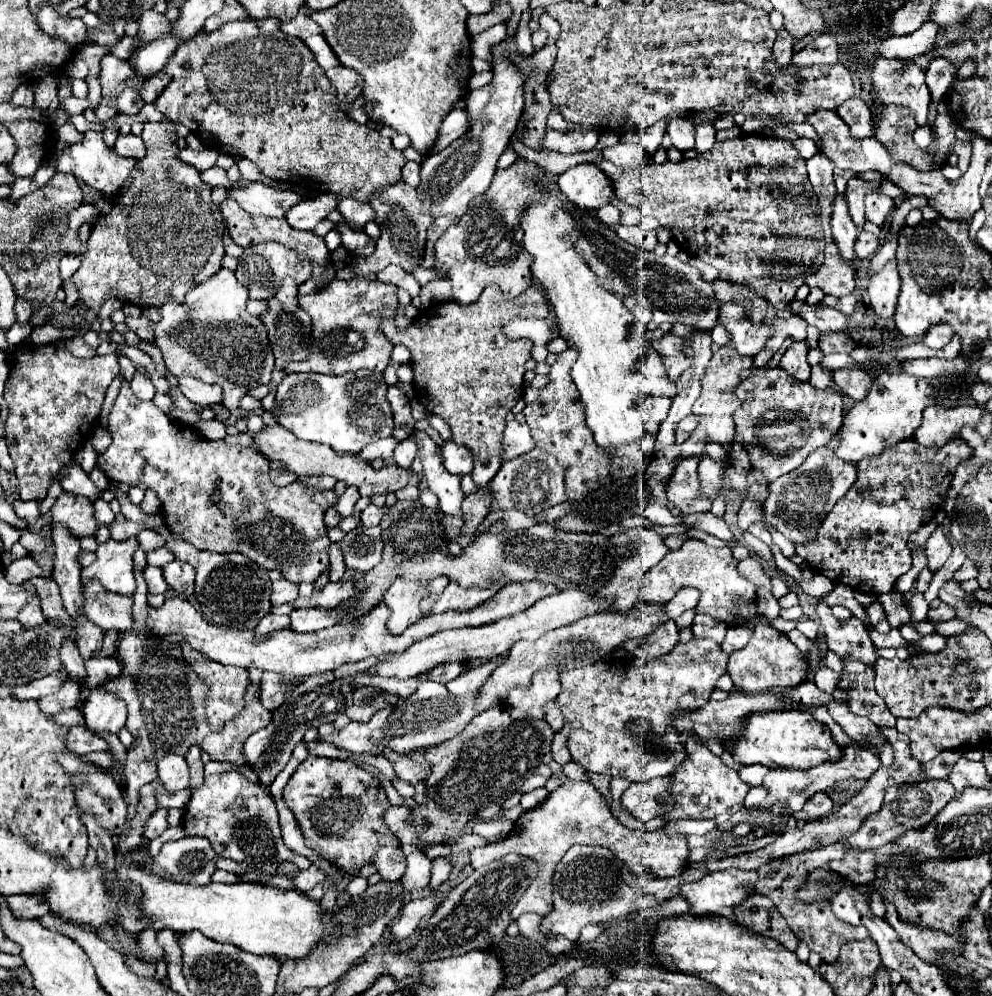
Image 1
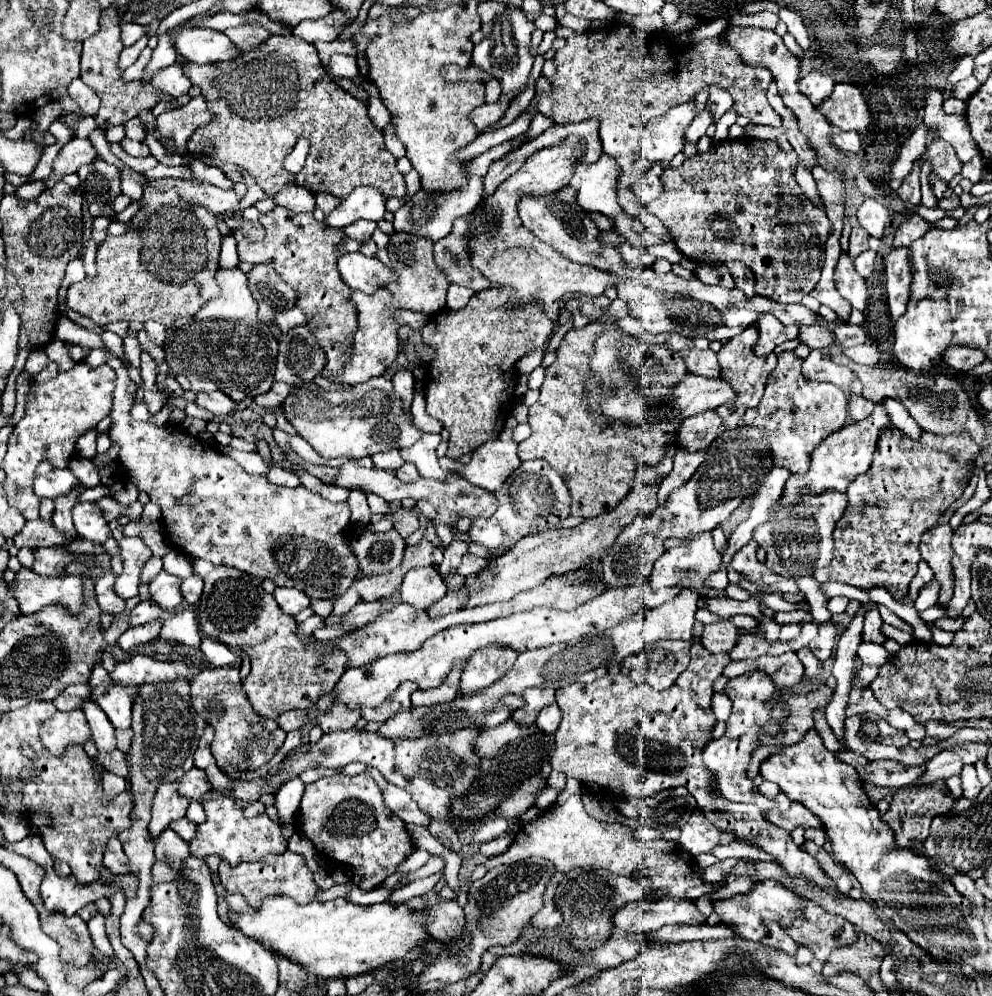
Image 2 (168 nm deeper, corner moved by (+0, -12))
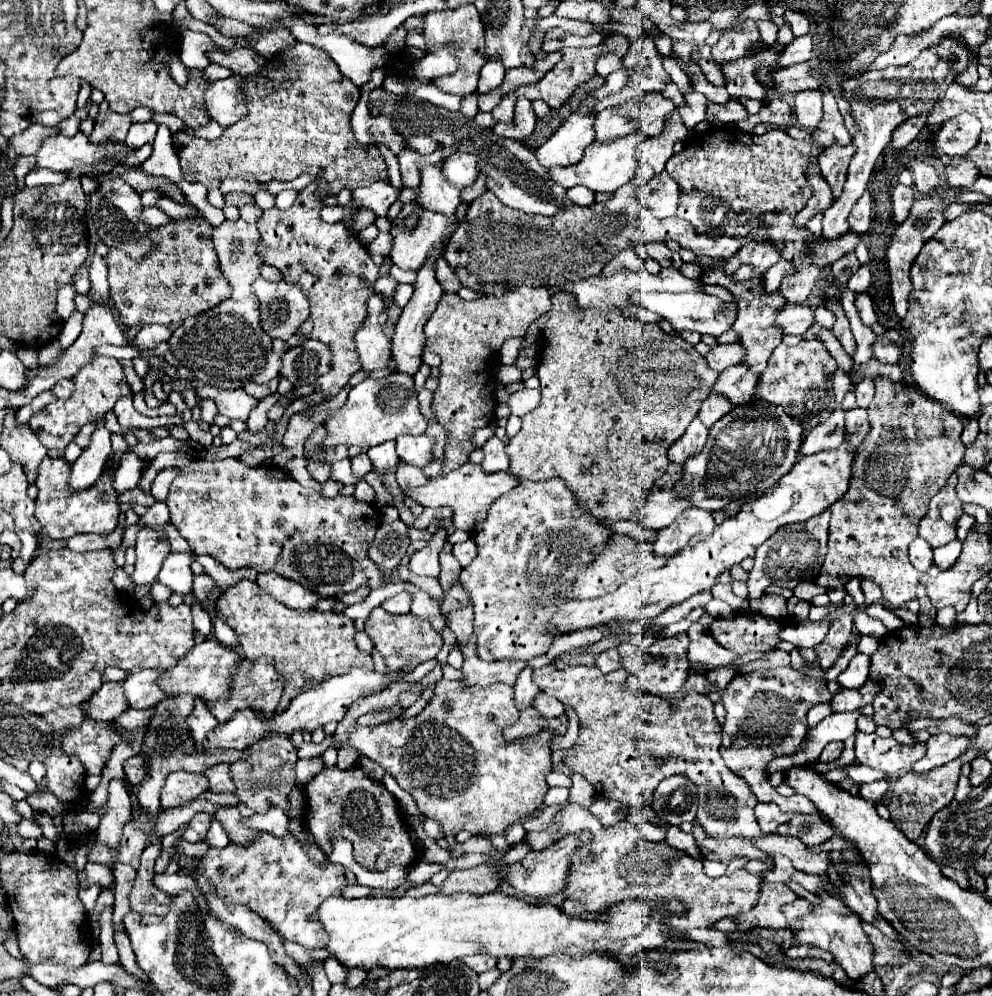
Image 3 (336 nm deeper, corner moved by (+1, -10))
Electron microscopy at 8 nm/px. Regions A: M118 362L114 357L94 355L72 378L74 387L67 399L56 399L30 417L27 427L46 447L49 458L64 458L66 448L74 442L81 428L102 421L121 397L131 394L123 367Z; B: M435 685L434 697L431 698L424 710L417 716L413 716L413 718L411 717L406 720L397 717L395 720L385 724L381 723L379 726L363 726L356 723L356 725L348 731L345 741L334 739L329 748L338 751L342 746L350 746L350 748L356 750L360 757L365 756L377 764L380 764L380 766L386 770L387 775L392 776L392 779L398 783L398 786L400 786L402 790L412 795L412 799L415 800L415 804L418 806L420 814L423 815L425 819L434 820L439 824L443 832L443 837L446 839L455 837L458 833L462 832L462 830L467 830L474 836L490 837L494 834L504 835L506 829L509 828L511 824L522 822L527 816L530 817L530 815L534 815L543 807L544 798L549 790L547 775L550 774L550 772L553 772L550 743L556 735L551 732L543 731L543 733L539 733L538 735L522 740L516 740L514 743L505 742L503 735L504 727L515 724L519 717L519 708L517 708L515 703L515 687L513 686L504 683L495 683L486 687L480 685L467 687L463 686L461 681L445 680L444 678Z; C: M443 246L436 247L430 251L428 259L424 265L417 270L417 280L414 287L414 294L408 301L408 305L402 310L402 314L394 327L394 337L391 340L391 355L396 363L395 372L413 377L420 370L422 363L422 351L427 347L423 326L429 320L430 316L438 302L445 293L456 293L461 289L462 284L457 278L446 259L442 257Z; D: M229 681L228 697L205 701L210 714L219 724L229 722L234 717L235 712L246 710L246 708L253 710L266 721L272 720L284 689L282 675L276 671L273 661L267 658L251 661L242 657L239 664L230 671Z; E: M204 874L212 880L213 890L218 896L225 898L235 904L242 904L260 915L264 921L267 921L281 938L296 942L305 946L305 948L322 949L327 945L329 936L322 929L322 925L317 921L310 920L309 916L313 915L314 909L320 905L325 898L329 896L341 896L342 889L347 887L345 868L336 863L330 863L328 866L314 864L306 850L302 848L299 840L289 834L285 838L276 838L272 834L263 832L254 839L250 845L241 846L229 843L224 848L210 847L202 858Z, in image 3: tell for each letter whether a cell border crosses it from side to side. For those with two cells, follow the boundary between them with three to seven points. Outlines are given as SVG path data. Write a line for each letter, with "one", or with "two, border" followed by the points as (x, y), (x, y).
A: one
B: one
C: two, border (440, 254), (433, 263), (434, 276), (444, 293)
D: one
E: one

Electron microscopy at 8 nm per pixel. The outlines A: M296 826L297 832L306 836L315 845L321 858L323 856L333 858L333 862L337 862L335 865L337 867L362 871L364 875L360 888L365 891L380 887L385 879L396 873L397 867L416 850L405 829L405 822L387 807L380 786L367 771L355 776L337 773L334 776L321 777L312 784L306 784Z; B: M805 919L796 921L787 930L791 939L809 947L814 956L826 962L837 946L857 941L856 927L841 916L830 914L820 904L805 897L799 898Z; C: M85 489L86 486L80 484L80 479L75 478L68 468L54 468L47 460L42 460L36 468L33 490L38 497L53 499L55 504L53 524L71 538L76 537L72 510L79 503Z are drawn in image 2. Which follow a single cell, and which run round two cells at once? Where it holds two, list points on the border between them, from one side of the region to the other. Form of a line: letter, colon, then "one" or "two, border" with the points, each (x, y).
A: one
B: one
C: two, border (79, 484), (66, 493), (53, 499)

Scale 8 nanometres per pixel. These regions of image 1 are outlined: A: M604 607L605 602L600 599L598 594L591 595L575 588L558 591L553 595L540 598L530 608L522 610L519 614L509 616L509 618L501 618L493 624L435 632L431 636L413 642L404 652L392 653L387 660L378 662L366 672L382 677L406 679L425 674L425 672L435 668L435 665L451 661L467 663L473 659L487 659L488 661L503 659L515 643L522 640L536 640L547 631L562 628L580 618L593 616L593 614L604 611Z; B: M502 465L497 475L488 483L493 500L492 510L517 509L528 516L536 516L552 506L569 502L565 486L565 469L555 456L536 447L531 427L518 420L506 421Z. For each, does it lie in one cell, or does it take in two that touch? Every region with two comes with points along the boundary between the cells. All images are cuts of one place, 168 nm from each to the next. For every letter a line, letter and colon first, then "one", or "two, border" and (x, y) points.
A: one
B: two, border (535, 447), (520, 455), (502, 461)

